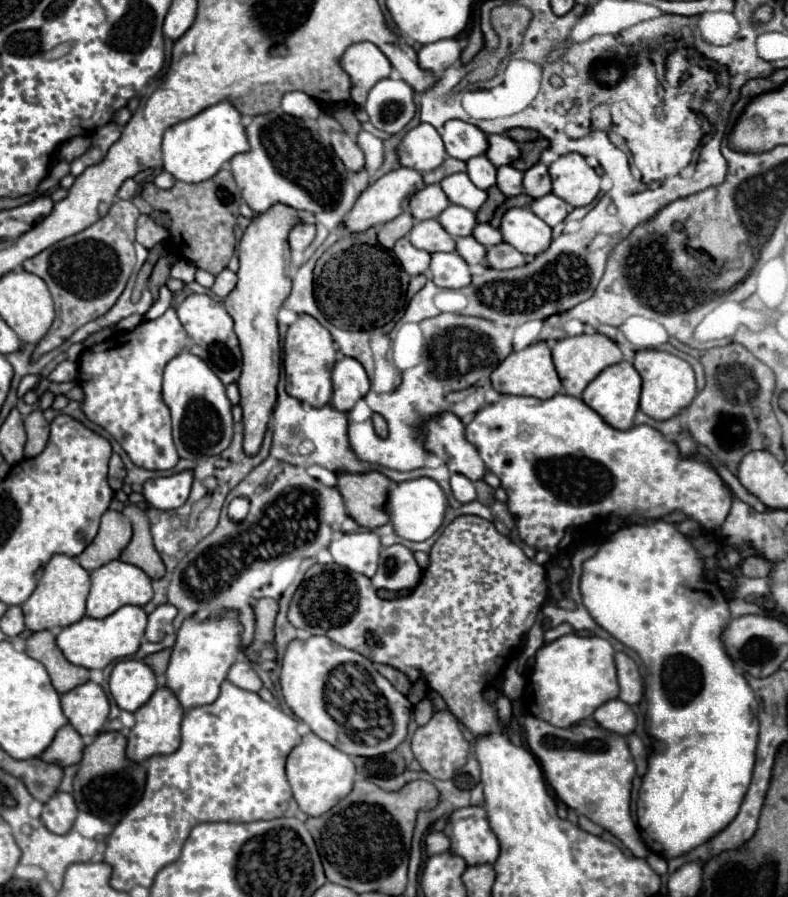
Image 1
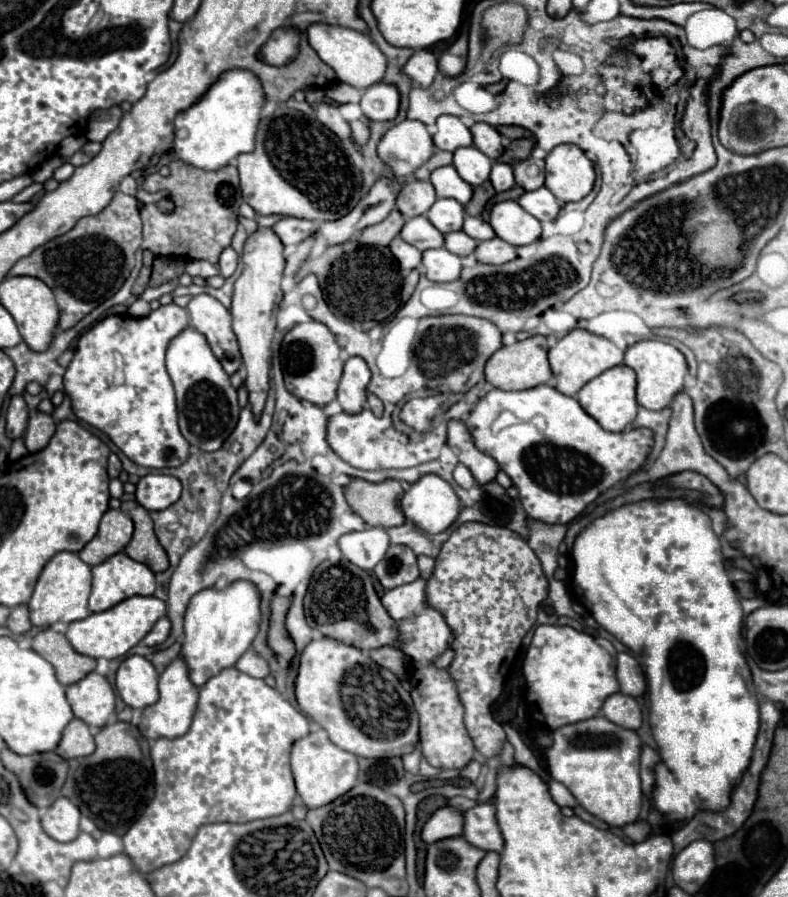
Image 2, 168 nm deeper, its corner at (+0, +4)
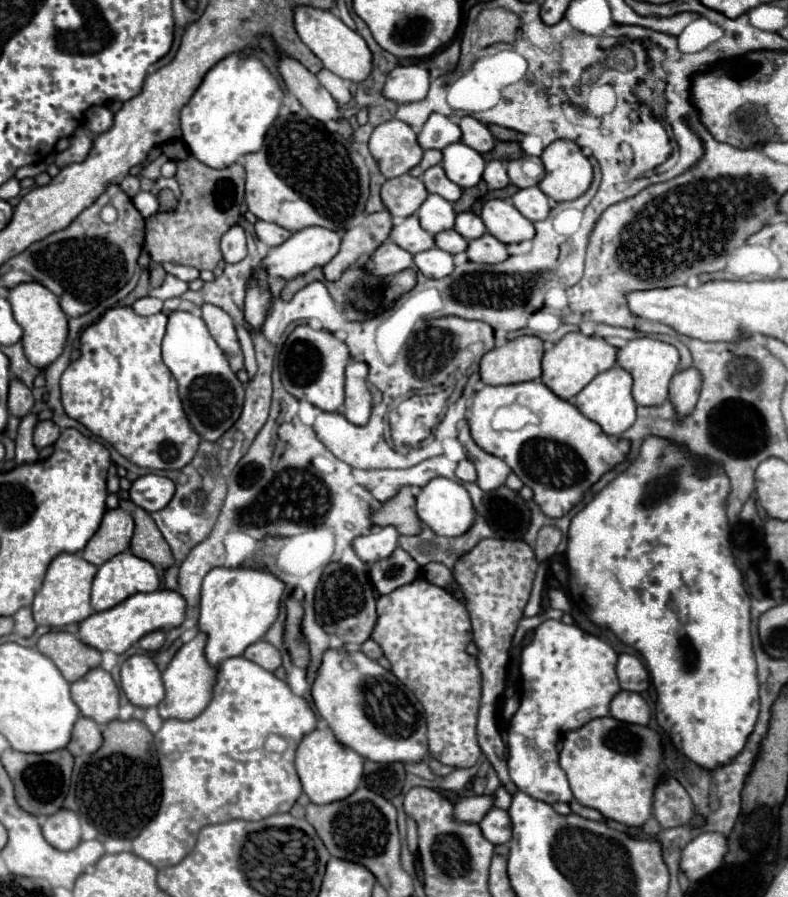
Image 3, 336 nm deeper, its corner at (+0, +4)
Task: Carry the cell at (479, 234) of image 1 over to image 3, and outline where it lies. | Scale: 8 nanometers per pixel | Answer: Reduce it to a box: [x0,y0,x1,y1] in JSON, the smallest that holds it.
[455,211,487,241]

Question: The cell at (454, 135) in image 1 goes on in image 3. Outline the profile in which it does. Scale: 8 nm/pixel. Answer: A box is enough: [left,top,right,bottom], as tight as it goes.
[417,113,461,149]

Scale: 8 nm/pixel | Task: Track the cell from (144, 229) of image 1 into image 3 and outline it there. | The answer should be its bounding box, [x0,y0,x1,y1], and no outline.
[145,155,245,271]

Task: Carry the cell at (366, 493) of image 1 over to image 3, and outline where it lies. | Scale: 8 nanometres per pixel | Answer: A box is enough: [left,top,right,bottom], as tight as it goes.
[371,487,421,535]

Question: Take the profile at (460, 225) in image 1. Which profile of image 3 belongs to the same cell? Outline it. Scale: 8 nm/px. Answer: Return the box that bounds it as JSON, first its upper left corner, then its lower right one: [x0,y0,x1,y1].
[417,195,457,235]

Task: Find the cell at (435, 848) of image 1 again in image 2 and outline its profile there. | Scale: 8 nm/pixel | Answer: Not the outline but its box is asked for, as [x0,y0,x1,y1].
[421,807,463,845]

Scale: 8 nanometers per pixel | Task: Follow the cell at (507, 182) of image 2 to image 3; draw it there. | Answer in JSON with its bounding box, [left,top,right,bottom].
[483,161,509,189]

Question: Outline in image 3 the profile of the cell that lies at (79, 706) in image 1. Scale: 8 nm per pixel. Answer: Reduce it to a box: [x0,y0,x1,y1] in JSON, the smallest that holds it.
[71,667,119,723]

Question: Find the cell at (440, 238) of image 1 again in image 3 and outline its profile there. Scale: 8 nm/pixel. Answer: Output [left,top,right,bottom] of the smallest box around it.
[391,215,435,255]

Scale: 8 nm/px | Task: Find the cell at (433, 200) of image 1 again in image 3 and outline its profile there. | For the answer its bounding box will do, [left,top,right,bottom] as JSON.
[381,175,429,217]

